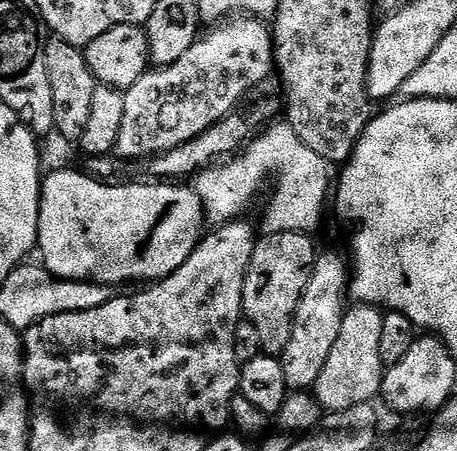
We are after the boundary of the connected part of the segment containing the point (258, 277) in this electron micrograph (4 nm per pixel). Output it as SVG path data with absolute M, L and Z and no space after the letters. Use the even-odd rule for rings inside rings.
M303 233L262 234L255 245L251 265L243 285L244 318L259 332L261 350L266 355L280 356L291 341L291 329L303 289L307 289L313 276L313 266L319 254L319 247L312 243L312 238Z

